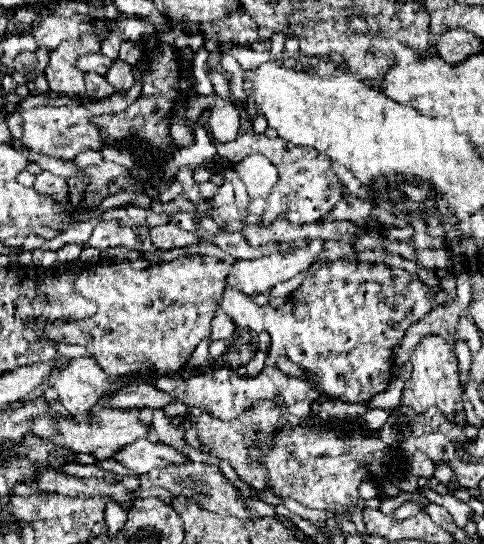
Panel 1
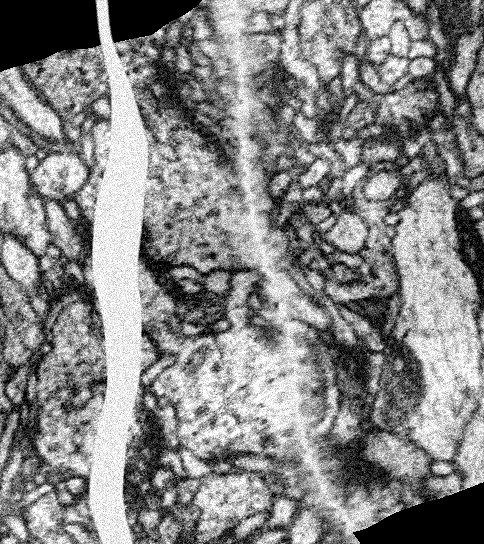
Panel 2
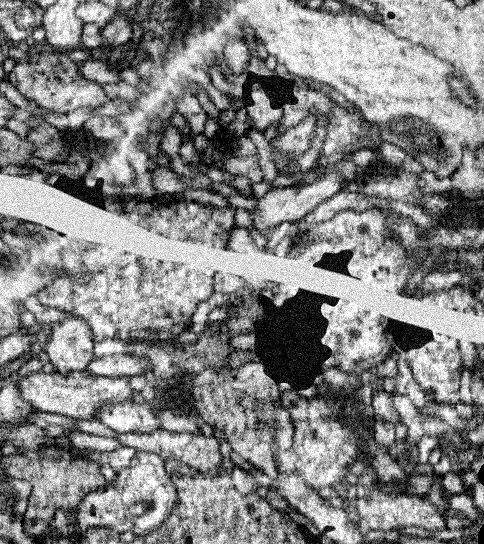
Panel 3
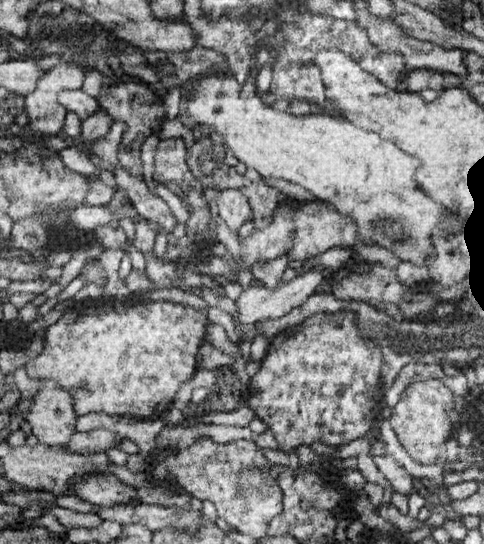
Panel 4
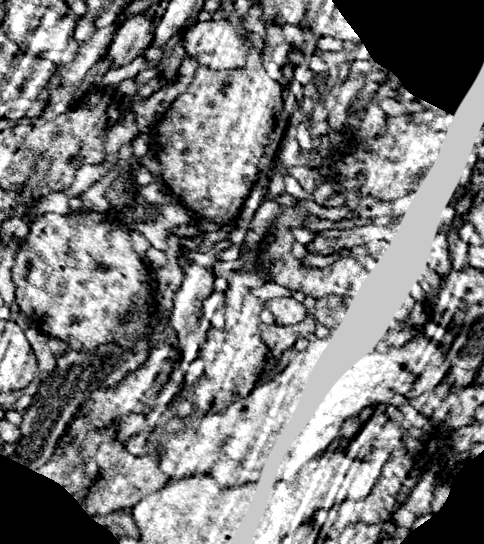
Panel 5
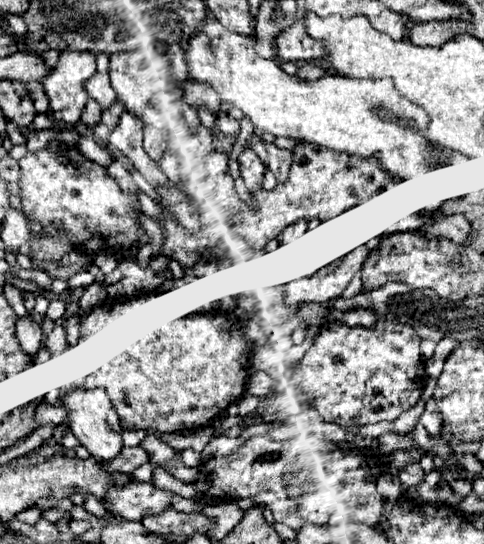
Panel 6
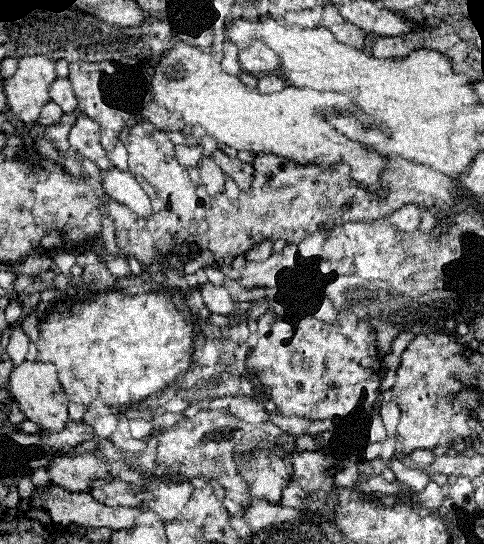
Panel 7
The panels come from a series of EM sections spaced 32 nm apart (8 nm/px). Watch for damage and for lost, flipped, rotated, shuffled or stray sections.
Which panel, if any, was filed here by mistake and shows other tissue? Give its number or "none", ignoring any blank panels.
none

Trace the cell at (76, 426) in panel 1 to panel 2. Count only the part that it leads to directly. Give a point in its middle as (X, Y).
(20, 211)

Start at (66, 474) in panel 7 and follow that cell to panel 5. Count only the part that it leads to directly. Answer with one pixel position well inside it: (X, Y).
(132, 38)

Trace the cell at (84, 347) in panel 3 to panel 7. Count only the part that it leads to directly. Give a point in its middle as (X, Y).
(36, 391)

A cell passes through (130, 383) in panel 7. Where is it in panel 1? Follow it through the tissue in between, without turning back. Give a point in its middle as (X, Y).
(151, 316)

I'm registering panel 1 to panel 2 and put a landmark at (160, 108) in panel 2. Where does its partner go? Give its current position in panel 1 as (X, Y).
(45, 292)

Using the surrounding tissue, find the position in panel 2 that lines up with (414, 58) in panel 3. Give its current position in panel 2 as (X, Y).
(469, 345)

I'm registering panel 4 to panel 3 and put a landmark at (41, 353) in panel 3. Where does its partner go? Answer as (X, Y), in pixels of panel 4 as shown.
(27, 428)

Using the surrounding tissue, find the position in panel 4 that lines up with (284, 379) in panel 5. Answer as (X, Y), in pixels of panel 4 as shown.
(290, 173)

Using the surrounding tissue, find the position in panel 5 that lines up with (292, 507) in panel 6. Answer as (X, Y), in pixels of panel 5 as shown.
(16, 142)

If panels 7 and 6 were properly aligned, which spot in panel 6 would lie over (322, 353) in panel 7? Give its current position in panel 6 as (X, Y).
(367, 361)

